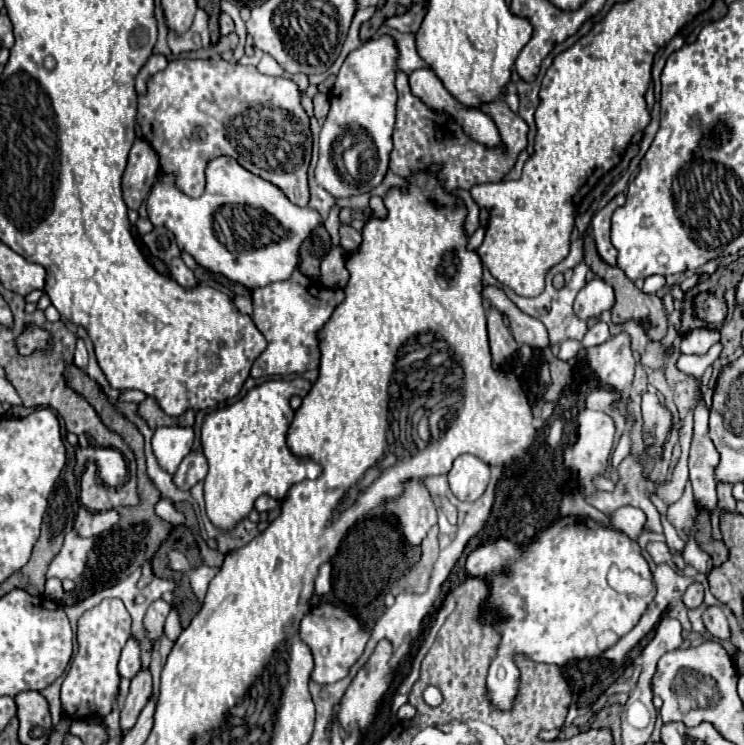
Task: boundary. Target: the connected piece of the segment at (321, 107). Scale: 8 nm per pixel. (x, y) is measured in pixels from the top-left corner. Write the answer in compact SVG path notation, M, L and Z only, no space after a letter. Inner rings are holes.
M317 92L313 98L313 106L315 106L315 118L323 118L329 112L329 98L325 94Z

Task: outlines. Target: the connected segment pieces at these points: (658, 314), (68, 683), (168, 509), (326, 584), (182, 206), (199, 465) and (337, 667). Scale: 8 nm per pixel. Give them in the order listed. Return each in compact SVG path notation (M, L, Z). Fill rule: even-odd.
M585 236L585 264L601 278L605 280L613 290L615 290L615 306L611 308L611 314L613 314L613 322L615 324L623 324L627 320L637 320L645 326L647 330L647 336L651 338L651 342L659 342L665 334L667 334L667 314L665 314L665 308L663 308L663 302L661 298L657 298L655 294L645 294L641 292L629 278L625 278L625 272L617 266L609 266L601 260L601 256L597 254L597 248L595 248L595 240L591 236Z
M117 598L103 600L93 610L85 612L79 618L79 630L77 630L77 642L79 652L71 662L71 670L67 672L67 678L61 686L61 702L63 712L73 720L91 720L91 718L105 718L119 692L119 656L125 646L125 642L131 636L131 616L125 608L125 604Z
M163 498L163 500L159 500L159 502L155 504L155 514L157 514L159 518L163 518L165 522L173 524L173 526L184 524L185 522L185 514L179 512L179 510L175 508L175 502L171 502L171 500L167 500L167 498Z
M330 562L322 564L315 580L315 593L319 596L326 595L332 590L332 565Z
M219 156L219 158L211 160L207 164L205 174L207 174L207 188L205 188L205 194L199 198L189 198L183 192L179 192L173 184L173 178L169 174L165 174L153 186L151 196L147 200L147 212L149 212L149 220L153 222L153 226L165 226L167 230L171 230L175 234L177 246L181 246L181 250L191 254L197 264L201 264L203 268L207 268L215 274L223 274L229 280L239 282L249 290L255 290L255 288L261 288L261 286L273 284L273 282L289 280L297 266L301 244L309 238L309 234L317 228L317 224L319 226L323 224L321 214L319 214L319 222L317 222L317 210L313 210L309 206L307 208L295 206L275 184L263 180L261 176L251 174L235 158ZM237 202L243 202L245 206L259 208L271 216L275 216L277 222L289 232L289 236L279 242L271 242L269 246L249 250L249 252L227 250L227 246L219 242L219 238L213 230L213 214L221 206L225 206L225 204L233 206Z
M191 452L183 458L179 470L173 474L173 484L179 490L191 490L197 482L205 480L208 470L207 458L201 452Z
M321 604L305 614L299 626L299 638L309 646L315 668L311 672L311 680L317 684L331 684L341 678L345 678L351 670L351 666L361 658L365 644L369 640L371 632L367 632L361 622L347 610L333 606L333 604Z

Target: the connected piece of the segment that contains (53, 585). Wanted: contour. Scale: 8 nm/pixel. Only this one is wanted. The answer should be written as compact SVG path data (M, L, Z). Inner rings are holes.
M49 578L45 584L45 596L59 602L63 596L63 588L61 588L61 580L59 578Z

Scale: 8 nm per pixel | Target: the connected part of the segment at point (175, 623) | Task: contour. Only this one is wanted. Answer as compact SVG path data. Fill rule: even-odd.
M172 607L164 626L165 635L174 643L182 632L177 607Z

